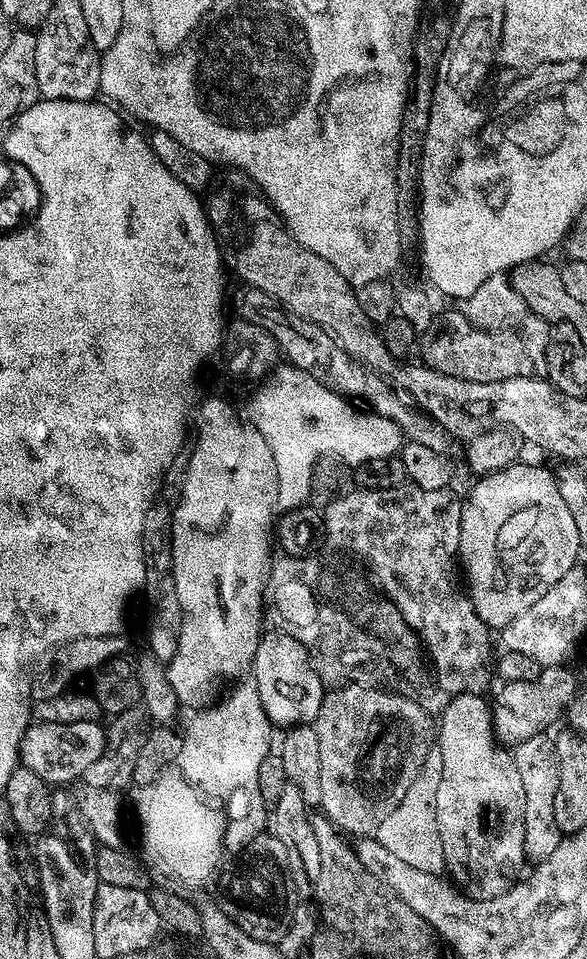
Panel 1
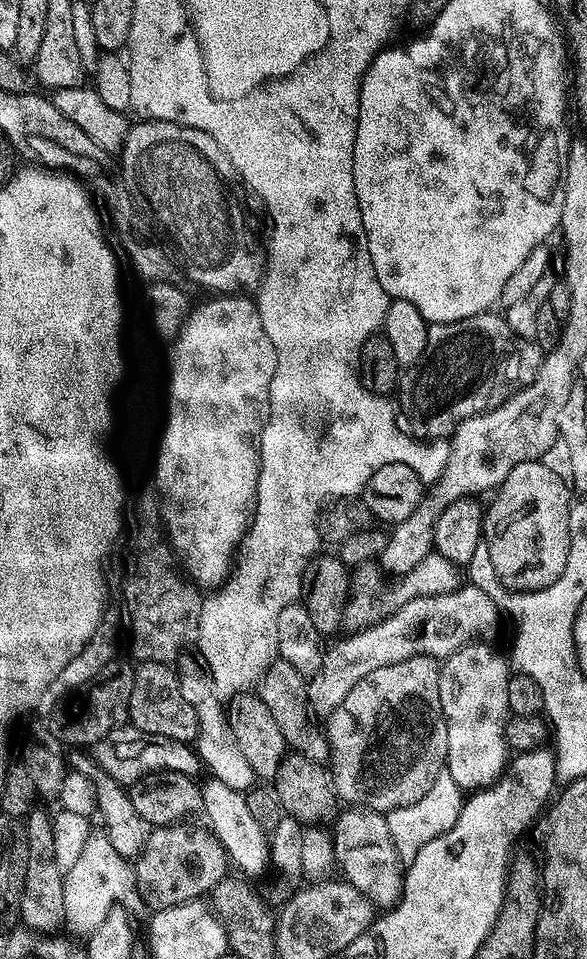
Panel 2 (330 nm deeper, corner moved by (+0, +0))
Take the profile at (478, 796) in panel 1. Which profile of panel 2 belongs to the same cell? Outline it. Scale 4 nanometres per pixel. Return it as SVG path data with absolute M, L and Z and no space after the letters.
M475 643L463 644L440 665L440 701L448 727L446 776L467 790L492 784L504 771L510 756L504 743L504 722L510 716L506 702L510 664L490 645Z

